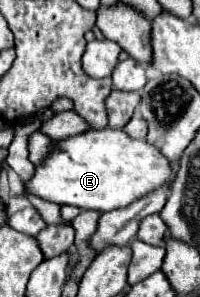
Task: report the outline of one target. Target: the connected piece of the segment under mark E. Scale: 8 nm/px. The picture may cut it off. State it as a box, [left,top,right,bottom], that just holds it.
[26,129,174,211]

